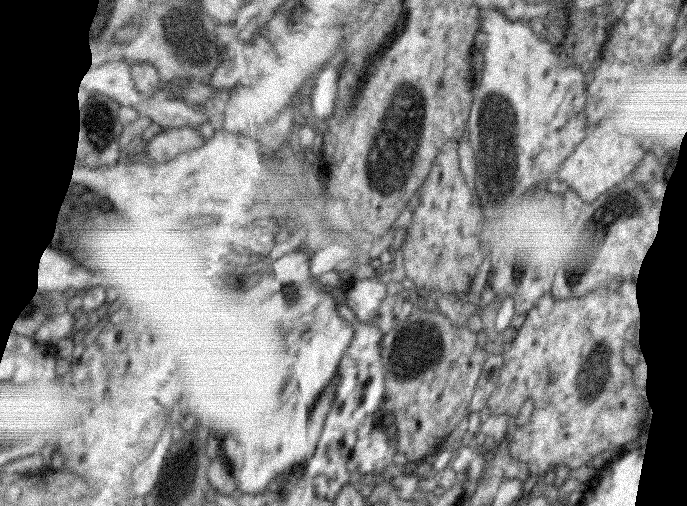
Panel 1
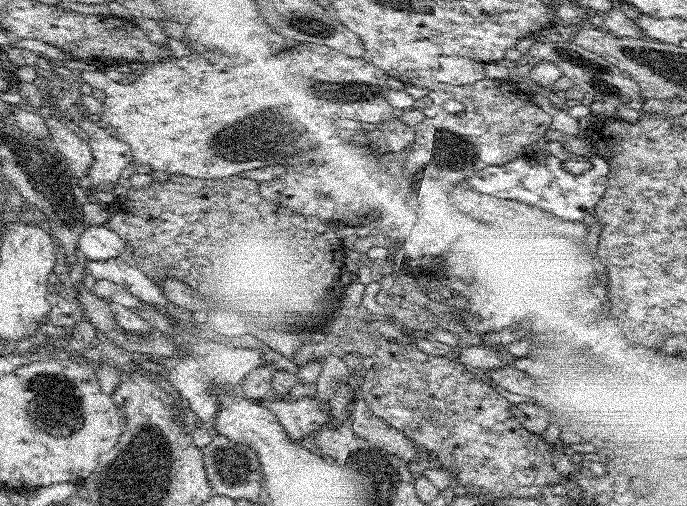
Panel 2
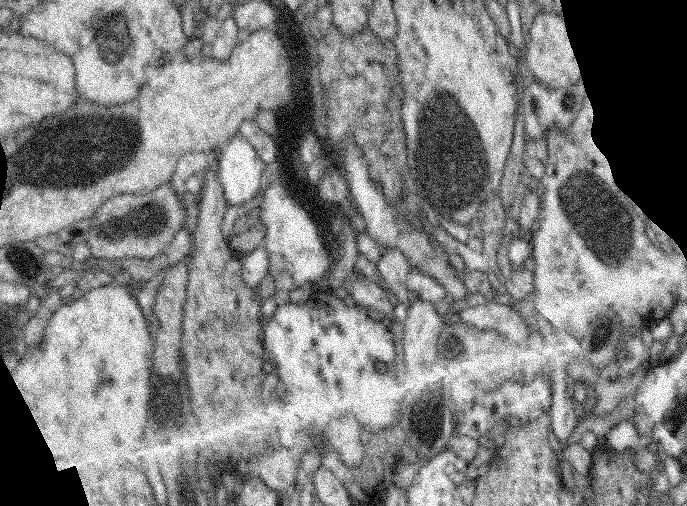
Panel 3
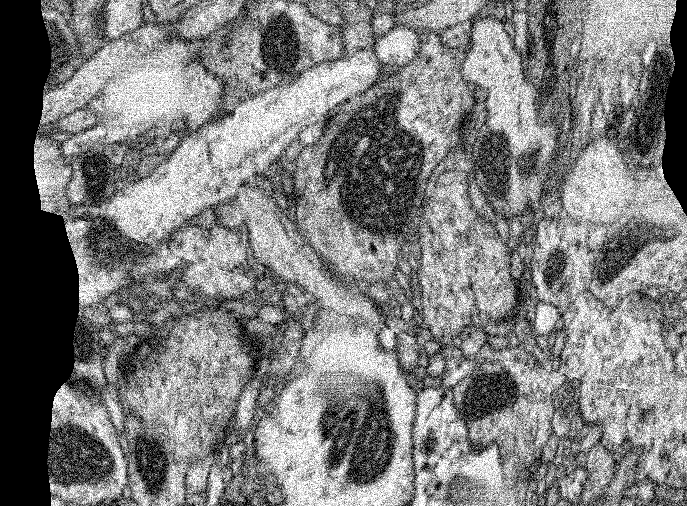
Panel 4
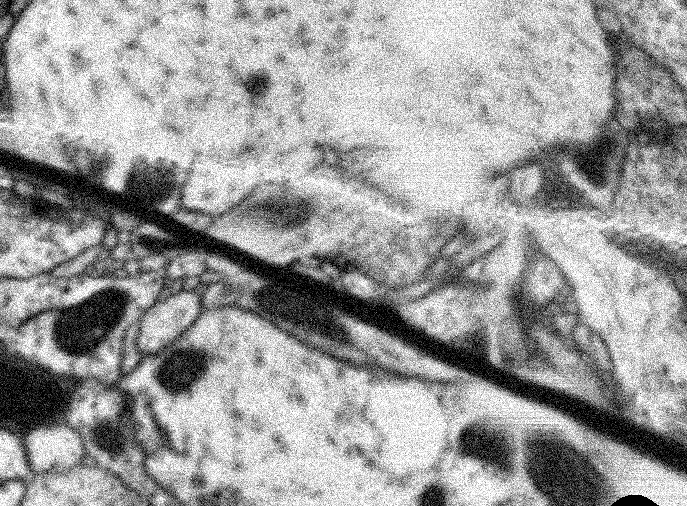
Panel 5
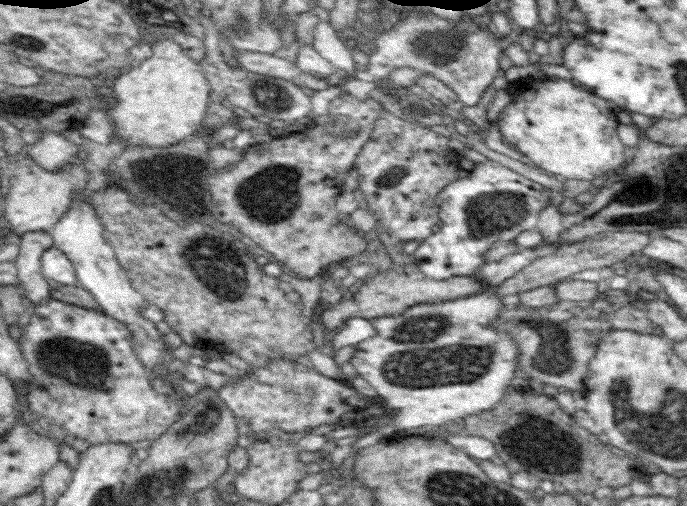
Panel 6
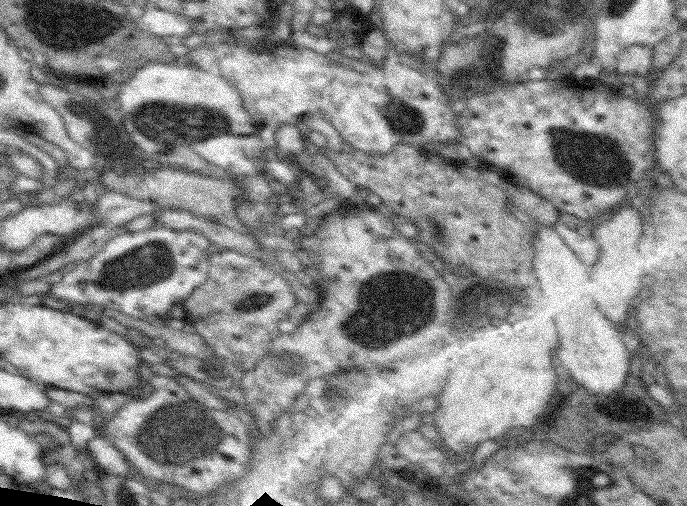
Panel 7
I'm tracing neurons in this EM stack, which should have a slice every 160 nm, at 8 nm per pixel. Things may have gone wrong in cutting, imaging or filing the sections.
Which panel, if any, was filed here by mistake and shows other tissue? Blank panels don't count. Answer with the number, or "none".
5

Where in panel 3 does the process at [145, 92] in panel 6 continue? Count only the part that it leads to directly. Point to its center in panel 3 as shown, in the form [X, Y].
[556, 54]

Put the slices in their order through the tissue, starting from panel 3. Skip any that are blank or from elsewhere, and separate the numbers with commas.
3, 2, 1, 4, 6, 7

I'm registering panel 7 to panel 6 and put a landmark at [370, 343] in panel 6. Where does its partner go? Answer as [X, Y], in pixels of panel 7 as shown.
[287, 148]

